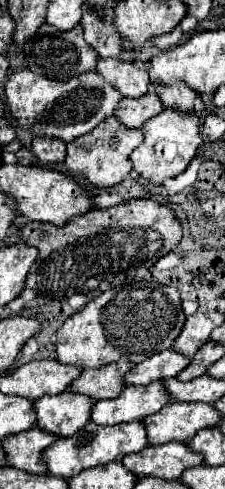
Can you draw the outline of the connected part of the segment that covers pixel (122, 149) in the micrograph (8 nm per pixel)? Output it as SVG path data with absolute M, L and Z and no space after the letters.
M115 116L105 118L97 128L67 144L65 166L69 168L71 174L83 174L93 186L111 188L133 170L133 162L129 162L129 156L141 144L141 140L143 140L141 128L127 128L125 124L119 124Z

